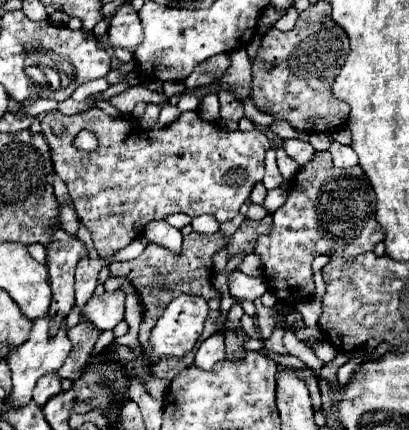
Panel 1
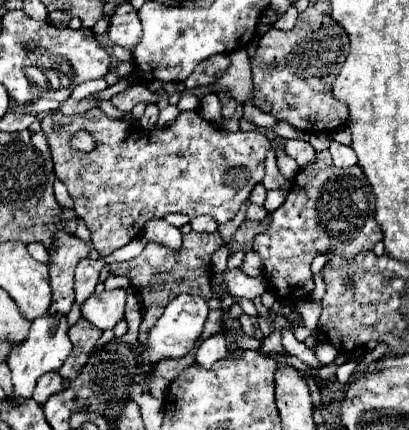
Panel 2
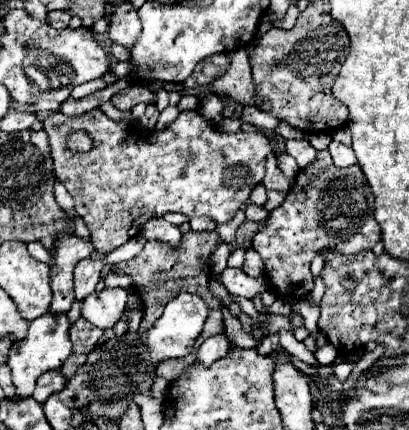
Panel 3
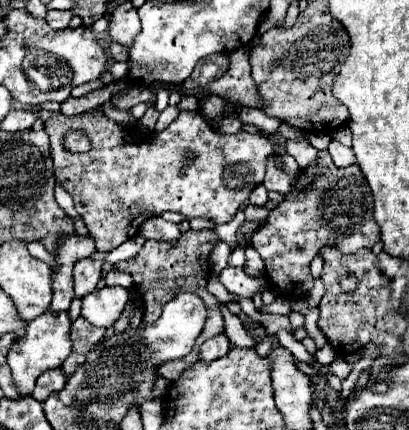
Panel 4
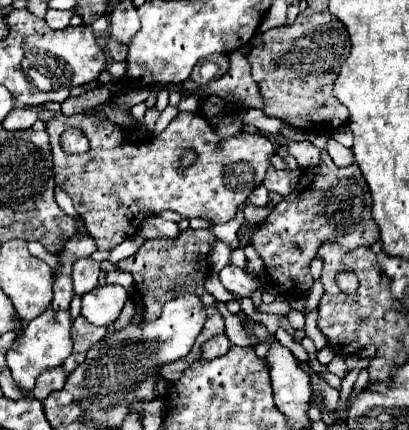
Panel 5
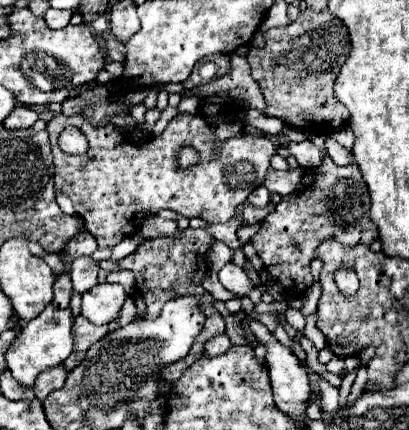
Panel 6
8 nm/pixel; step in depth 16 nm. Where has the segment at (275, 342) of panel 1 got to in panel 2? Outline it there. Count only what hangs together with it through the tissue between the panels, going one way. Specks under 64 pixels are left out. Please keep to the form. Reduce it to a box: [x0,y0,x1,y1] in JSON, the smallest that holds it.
[262,330,282,354]

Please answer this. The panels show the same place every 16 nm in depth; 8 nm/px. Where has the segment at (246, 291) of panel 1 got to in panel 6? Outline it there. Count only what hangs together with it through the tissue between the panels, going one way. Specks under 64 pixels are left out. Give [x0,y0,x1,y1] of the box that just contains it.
[220,264,256,298]

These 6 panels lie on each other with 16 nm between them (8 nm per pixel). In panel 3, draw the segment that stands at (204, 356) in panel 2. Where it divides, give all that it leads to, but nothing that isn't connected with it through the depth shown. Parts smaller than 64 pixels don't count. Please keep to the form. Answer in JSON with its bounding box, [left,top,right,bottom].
[198,334,228,364]

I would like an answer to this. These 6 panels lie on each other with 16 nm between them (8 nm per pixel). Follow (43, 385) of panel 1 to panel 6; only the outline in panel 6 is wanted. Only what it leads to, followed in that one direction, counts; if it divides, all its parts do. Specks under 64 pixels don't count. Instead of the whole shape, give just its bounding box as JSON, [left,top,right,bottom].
[34,366,66,400]

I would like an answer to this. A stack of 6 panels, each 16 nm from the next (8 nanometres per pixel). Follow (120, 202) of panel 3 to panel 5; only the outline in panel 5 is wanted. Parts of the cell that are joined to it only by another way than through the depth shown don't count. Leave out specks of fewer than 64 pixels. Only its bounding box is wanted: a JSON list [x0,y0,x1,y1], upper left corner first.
[46,112,276,250]

